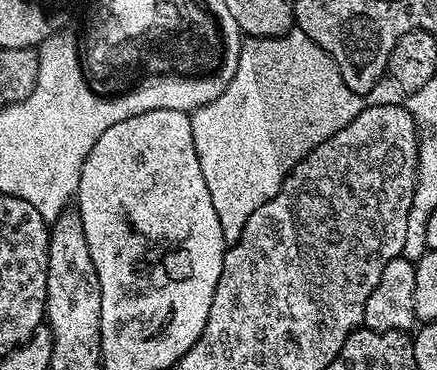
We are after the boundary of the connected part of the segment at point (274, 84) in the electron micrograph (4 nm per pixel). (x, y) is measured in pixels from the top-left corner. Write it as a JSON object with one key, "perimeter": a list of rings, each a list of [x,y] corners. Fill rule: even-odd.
{"perimeter":[[[291,29],[284,35],[250,37],[242,44],[242,52],[240,53],[240,61],[236,65],[236,73],[232,77],[232,81],[228,81],[224,93],[220,93],[220,97],[216,97],[216,101],[212,101],[203,107],[197,107],[190,115],[192,141],[196,145],[196,157],[200,157],[200,169],[204,169],[204,181],[208,184],[208,193],[212,193],[212,205],[216,209],[216,217],[220,217],[220,233],[224,233],[224,241],[227,245],[236,242],[242,232],[242,226],[248,221],[248,217],[252,217],[252,213],[256,213],[256,209],[260,209],[260,205],[264,205],[272,197],[276,197],[276,193],[282,187],[282,182],[286,180],[287,173],[313,147],[320,145],[328,137],[334,136],[344,125],[350,124],[363,111],[366,101],[363,100],[365,98],[361,94],[347,91],[344,87],[332,89],[330,85],[332,73],[335,74],[336,72],[337,67],[334,59],[324,53],[324,49],[320,49],[315,45],[302,31]]]}

